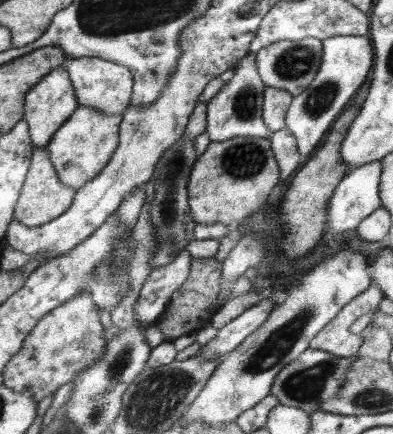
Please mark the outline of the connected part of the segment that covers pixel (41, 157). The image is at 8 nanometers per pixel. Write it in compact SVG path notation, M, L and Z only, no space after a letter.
M35 148L35 156L27 183L22 191L20 202L16 210L16 219L29 227L39 227L60 219L75 204L78 191L62 183L60 173L52 161L52 154L48 148Z

